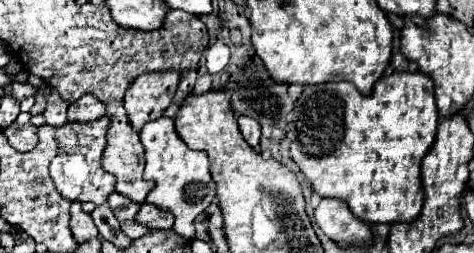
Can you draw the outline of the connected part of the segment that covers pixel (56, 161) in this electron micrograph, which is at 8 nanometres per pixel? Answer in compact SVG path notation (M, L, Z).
M102 117L94 123L64 123L56 131L58 153L50 163L50 177L58 189L58 193L68 201L92 201L94 205L102 205L110 191L114 191L114 175L102 169L102 151L106 147L106 127L108 121Z

